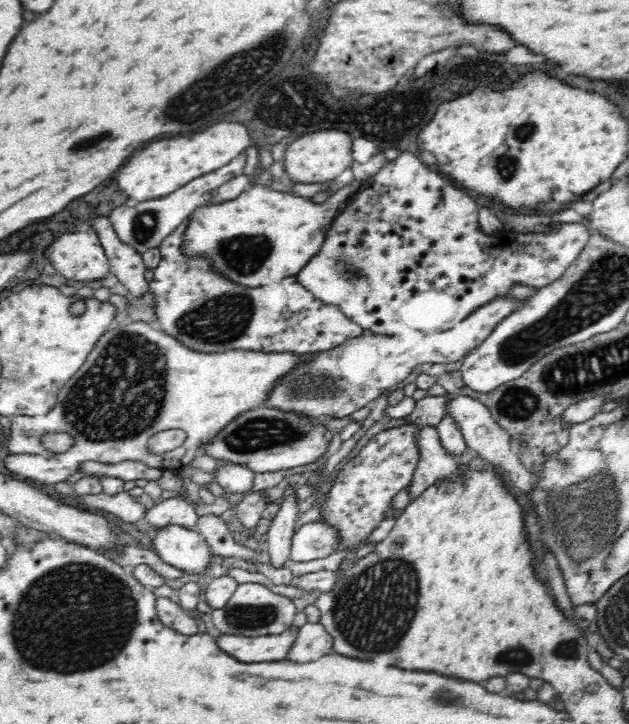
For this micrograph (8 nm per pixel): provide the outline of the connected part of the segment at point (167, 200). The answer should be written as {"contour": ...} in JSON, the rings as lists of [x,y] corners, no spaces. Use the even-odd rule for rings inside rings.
{"contour":[[[244,152],[240,153],[230,164],[226,164],[218,171],[200,176],[191,180],[188,184],[162,198],[145,200],[138,202],[135,206],[120,205],[116,210],[111,210],[109,214],[110,224],[114,228],[118,239],[122,243],[132,247],[137,253],[142,254],[151,248],[159,248],[174,230],[176,230],[184,220],[189,218],[189,214],[199,205],[198,198],[214,188],[224,184],[228,178],[243,175],[245,165]]]}

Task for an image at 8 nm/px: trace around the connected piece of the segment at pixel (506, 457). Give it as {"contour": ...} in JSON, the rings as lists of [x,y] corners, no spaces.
{"contour":[[[455,395],[447,406],[449,415],[456,421],[468,450],[472,451],[479,460],[486,461],[490,466],[498,467],[506,472],[511,482],[518,490],[530,492],[532,490],[533,474],[526,470],[516,453],[511,441],[510,433],[504,430],[491,415],[488,407],[472,397]]]}

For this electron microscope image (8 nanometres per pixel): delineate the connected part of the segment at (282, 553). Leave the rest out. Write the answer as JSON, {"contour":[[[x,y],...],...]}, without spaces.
{"contour":[[[288,489],[282,500],[280,510],[267,532],[264,549],[268,551],[268,563],[274,568],[282,568],[291,558],[291,540],[294,534],[294,522],[299,517],[298,504],[294,499],[294,490]]]}

